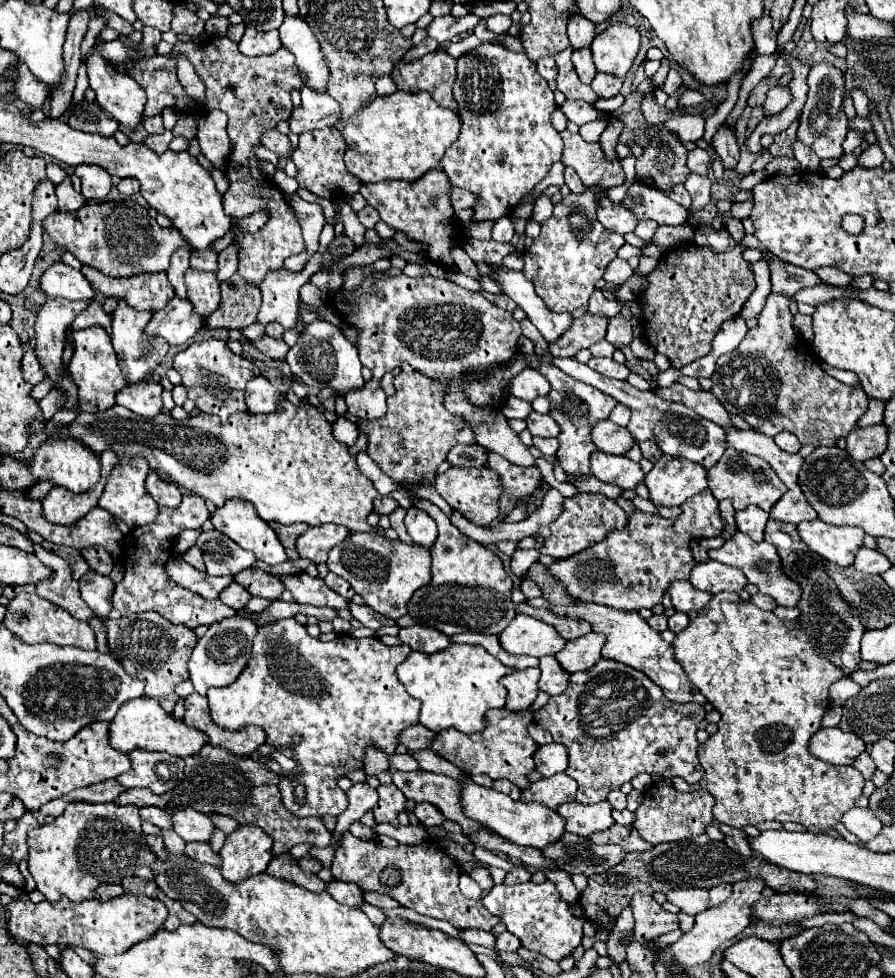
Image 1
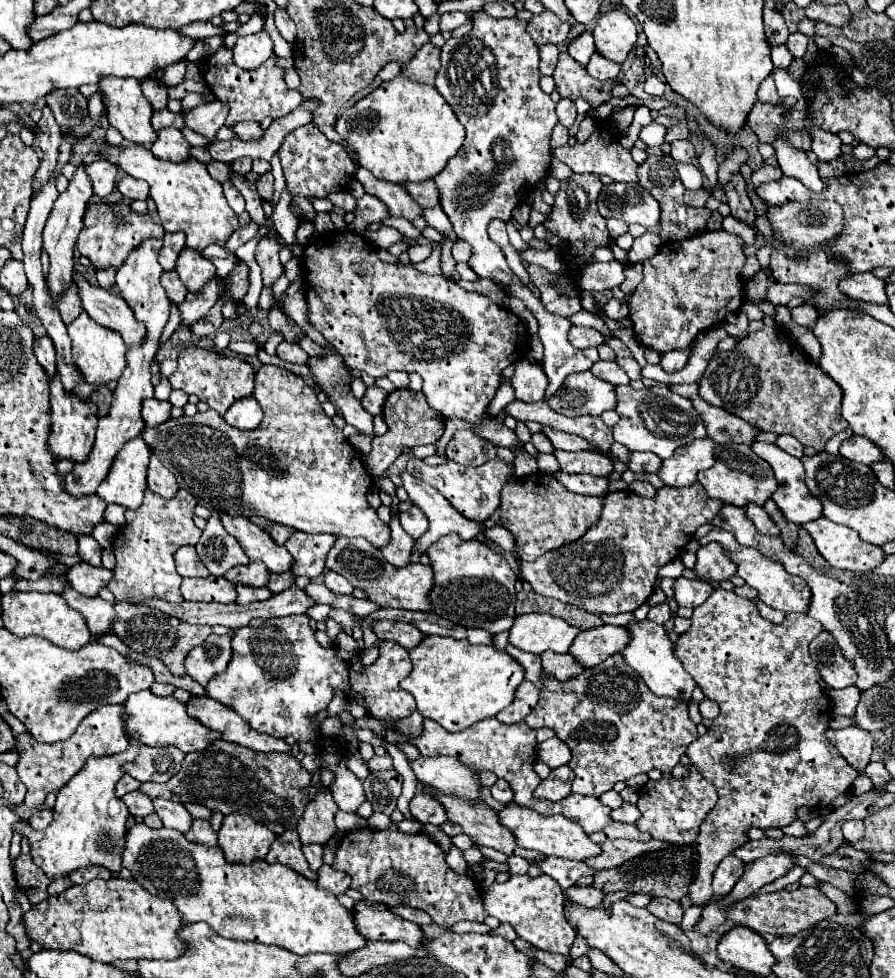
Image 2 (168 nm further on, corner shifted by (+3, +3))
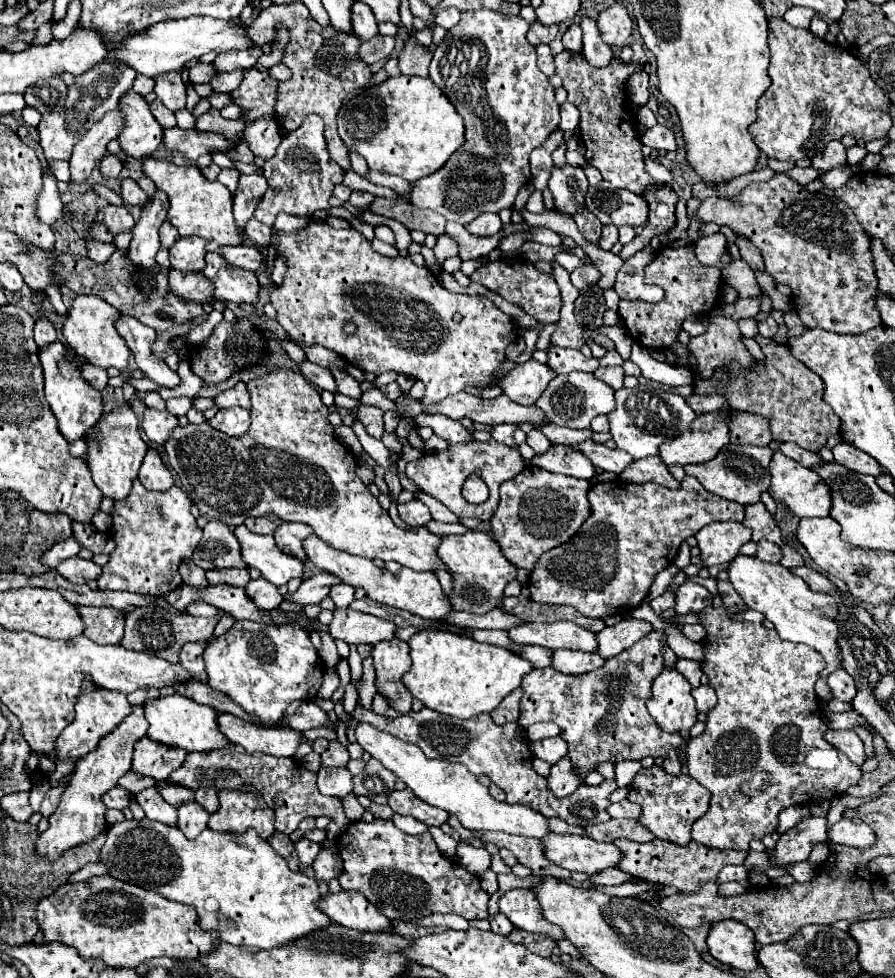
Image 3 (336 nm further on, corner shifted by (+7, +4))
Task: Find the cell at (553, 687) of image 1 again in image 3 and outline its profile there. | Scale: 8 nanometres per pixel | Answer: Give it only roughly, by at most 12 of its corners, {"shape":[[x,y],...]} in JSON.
{"shape":[[552,653],[552,667],[564,675],[582,675],[602,667],[596,653]]}

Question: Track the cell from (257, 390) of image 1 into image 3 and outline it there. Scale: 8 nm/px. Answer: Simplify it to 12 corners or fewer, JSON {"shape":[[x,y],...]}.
{"shape":[[220,409],[210,425],[226,435],[244,435],[250,411]]}

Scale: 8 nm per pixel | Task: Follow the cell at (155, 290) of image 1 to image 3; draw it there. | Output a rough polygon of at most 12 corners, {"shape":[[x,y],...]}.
{"shape":[[168,273],[170,293],[182,301],[212,301],[202,273]]}

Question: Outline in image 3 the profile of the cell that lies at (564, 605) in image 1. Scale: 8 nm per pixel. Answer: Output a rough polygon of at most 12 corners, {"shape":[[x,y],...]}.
{"shape":[[664,667],[648,713],[664,731],[690,739],[696,723],[688,679]]}

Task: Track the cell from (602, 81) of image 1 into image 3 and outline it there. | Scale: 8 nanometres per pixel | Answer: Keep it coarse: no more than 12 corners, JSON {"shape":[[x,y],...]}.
{"shape":[[584,17],[584,59],[592,67],[610,65],[612,49],[594,19]]}

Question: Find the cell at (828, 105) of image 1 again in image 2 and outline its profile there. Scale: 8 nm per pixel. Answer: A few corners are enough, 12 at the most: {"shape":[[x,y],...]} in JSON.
{"shape":[[812,130],[812,152],[822,162],[842,154],[838,134]]}

